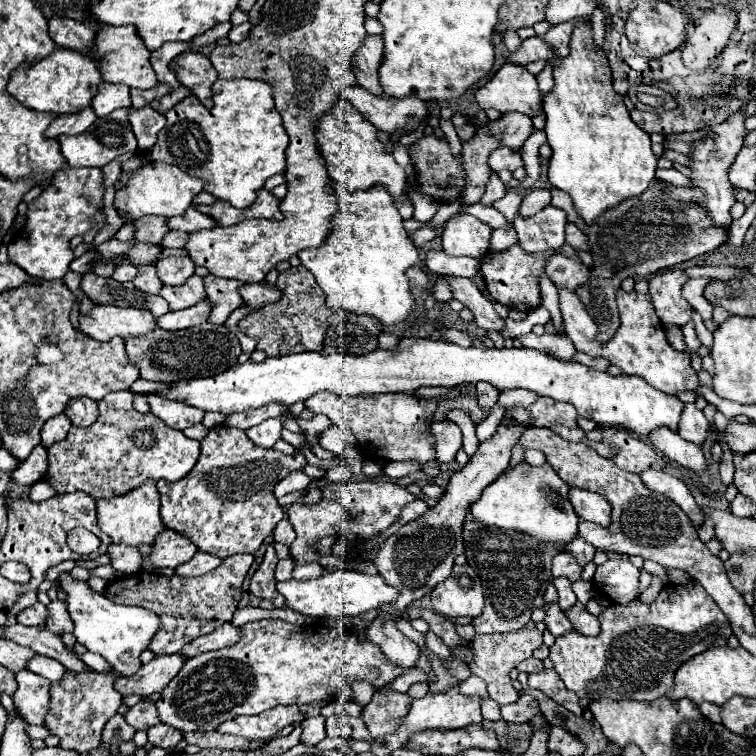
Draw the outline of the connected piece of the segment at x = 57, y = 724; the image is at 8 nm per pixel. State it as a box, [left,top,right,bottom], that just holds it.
[46,672,122,754]

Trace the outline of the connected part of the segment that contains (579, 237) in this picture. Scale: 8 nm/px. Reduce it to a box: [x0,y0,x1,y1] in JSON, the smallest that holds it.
[566,222,590,250]

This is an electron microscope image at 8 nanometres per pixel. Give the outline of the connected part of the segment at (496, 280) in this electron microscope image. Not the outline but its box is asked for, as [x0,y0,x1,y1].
[482,244,554,310]

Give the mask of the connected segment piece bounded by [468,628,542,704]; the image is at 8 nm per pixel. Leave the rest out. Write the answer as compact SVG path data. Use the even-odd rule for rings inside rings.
M526 628L526 630L520 630L520 632L508 632L508 634L474 636L472 638L474 660L468 666L470 666L472 674L478 674L480 678L484 678L484 682L488 684L490 696L498 704L510 704L510 702L518 700L518 692L514 690L509 674L512 669L516 668L516 664L530 658L534 648L540 646L540 644L542 644L542 632L538 628Z

